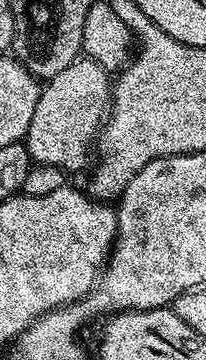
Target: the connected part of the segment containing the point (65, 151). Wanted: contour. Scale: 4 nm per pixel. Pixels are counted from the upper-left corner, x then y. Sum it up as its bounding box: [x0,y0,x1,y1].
[23,58,112,172]

